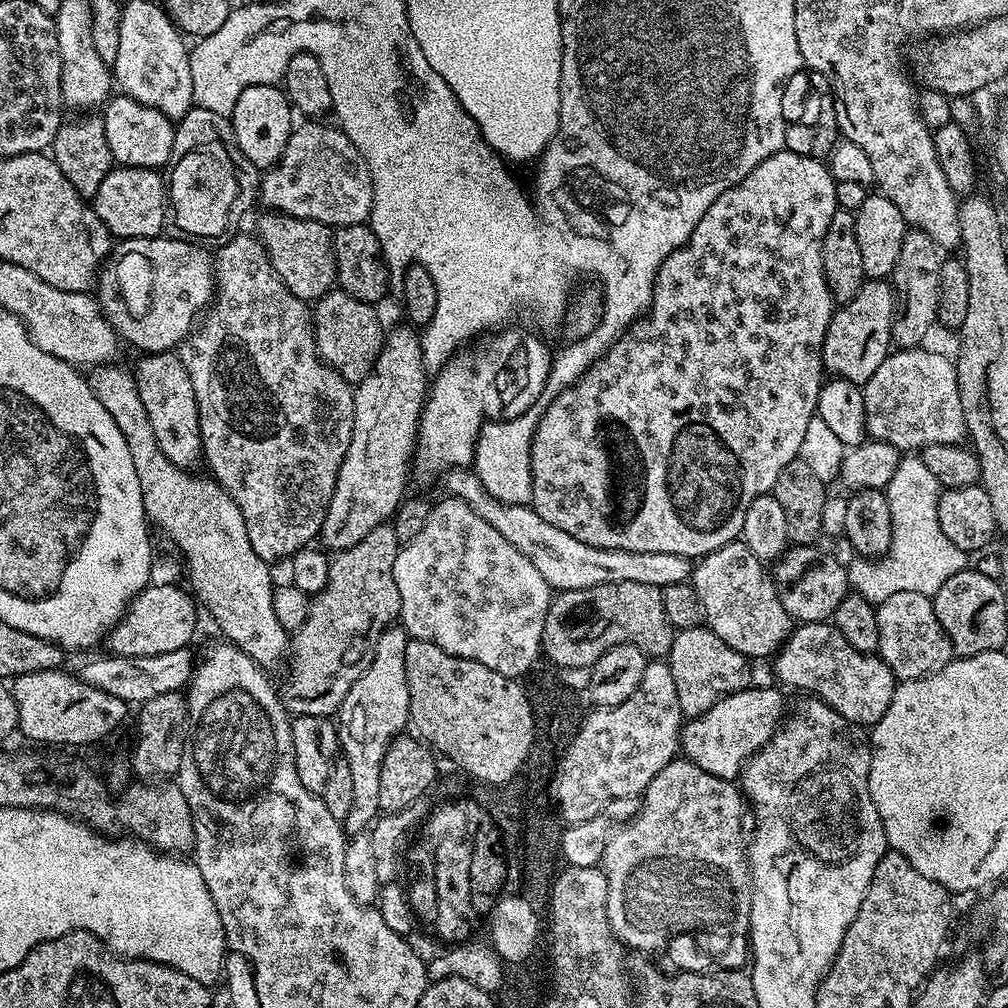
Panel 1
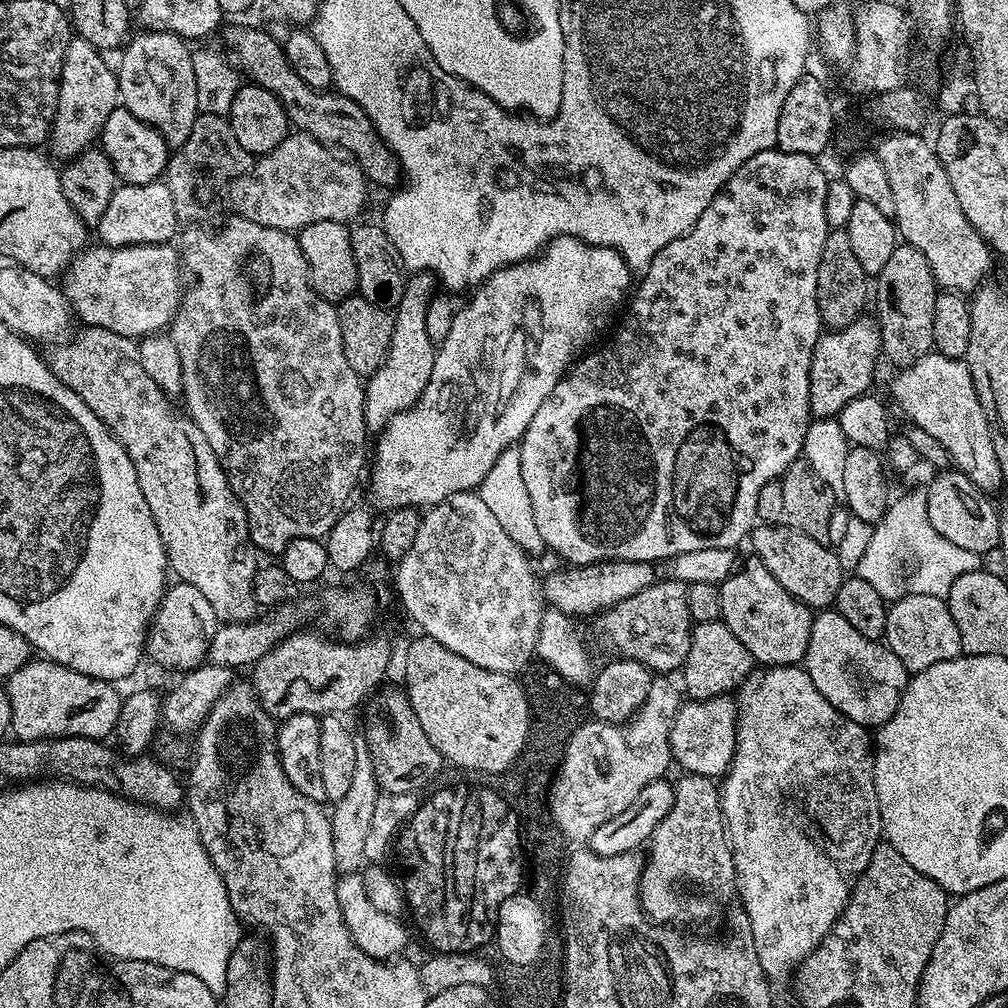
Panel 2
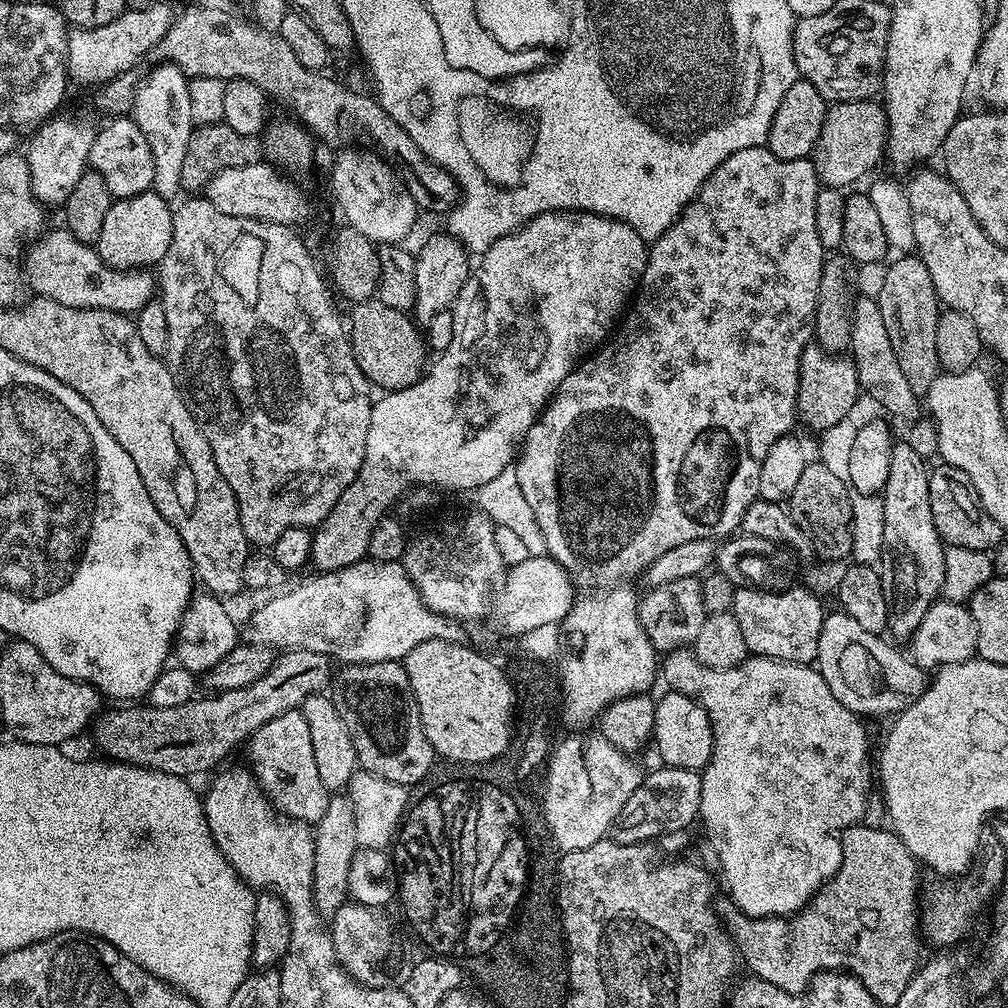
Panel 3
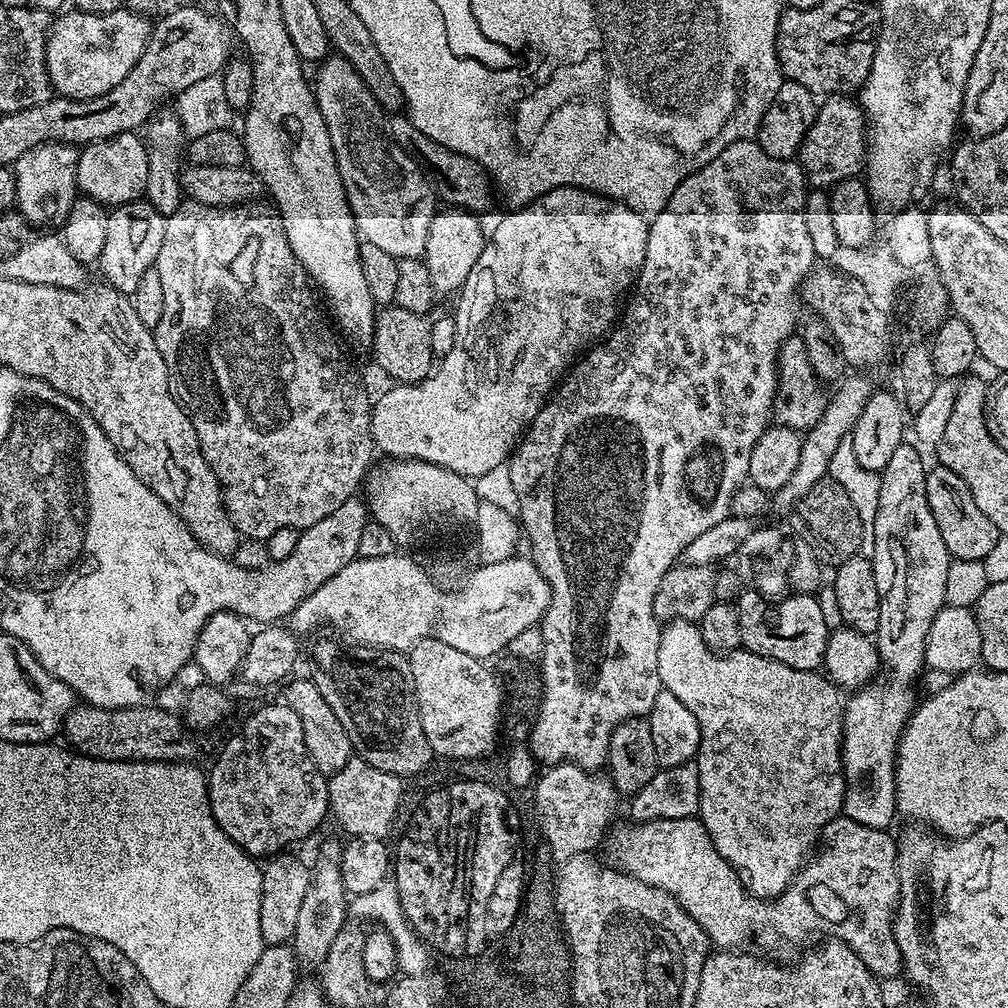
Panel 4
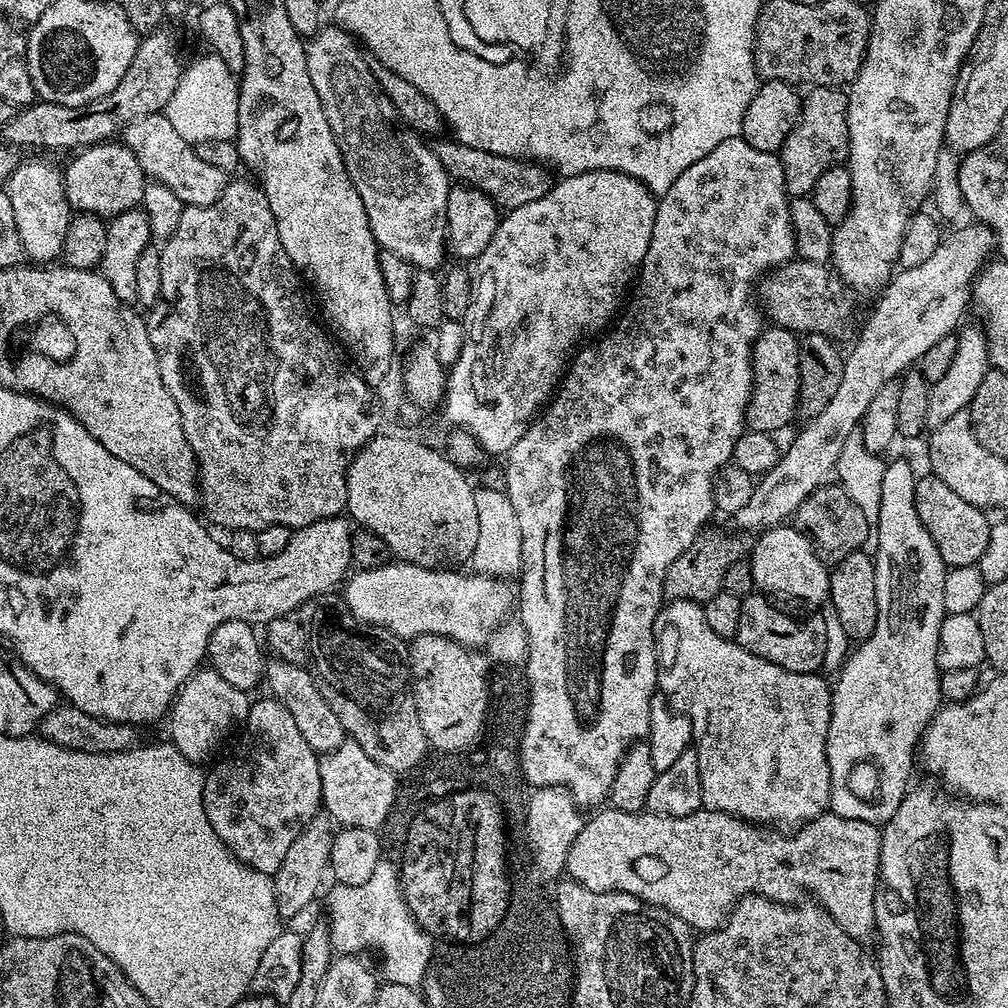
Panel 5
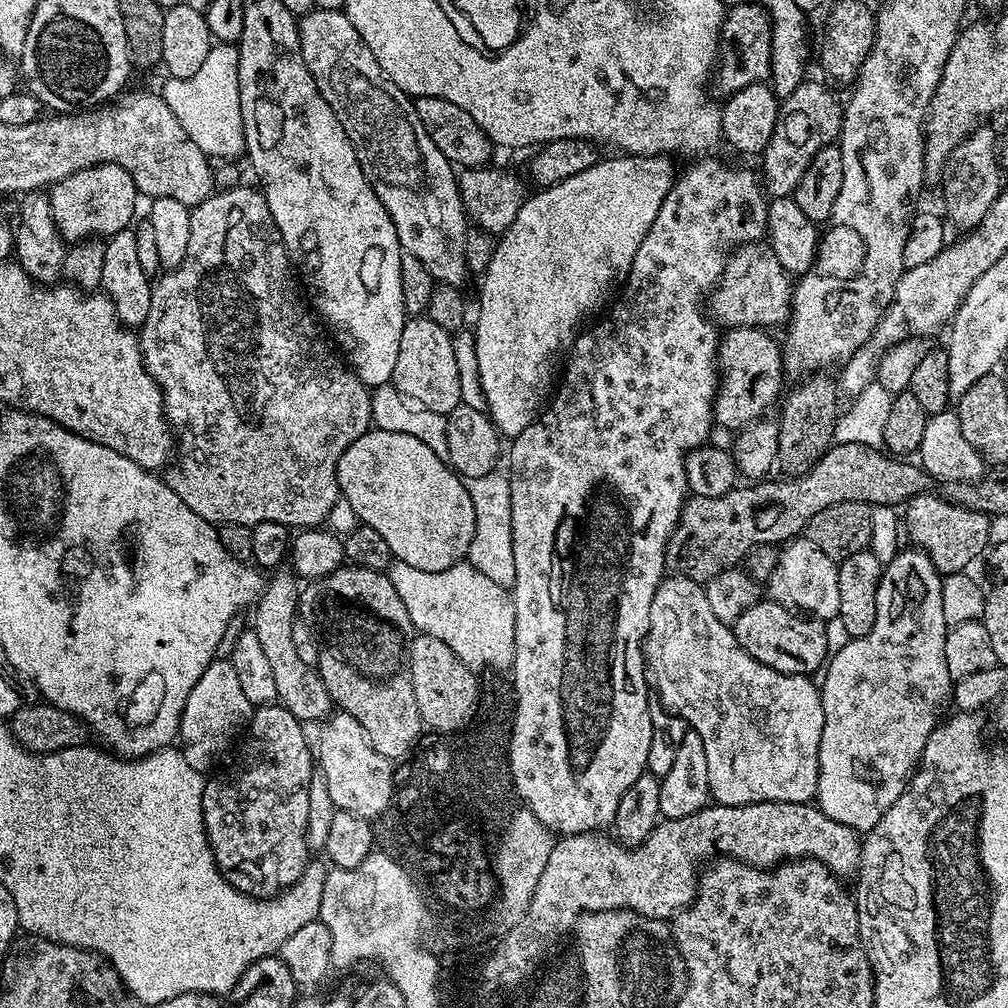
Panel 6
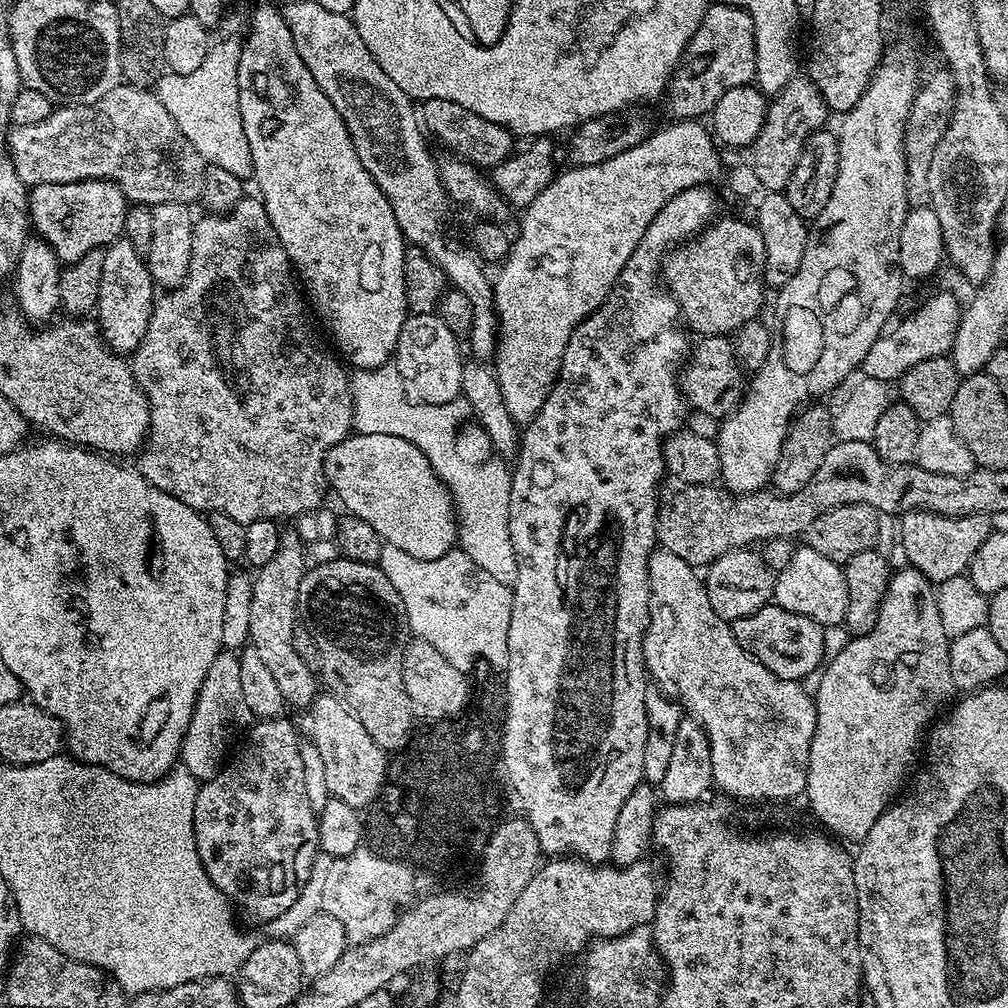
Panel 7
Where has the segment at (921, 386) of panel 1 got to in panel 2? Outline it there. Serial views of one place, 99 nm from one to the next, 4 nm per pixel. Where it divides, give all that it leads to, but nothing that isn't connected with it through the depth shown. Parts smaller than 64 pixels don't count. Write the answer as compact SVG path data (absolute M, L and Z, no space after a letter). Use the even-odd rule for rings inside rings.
M933 350L918 362L914 362L908 368L899 369L895 374L897 376L892 380L892 400L904 411L905 421L926 430L926 434L932 435L933 438L938 438L938 442L942 442L942 446L948 451L949 461L959 471L964 472L966 478L974 482L974 486L978 486L986 494L992 494L996 487L1001 487L1005 481L998 466L998 454L994 454L992 431L982 410L982 402L978 402L978 394L970 378L968 363L964 359L946 358Z

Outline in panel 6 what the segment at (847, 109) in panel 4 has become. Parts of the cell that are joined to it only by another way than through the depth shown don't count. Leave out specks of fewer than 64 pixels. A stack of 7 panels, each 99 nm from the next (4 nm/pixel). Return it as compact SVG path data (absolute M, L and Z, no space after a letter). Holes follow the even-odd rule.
M808 78L789 97L780 100L774 134L762 153L762 184L769 197L792 196L798 182L802 182L802 174L806 174L806 166L810 166L814 154L818 154L818 150L826 145L839 141L844 110L841 101L836 101L835 94L831 92L833 89L828 88Z

